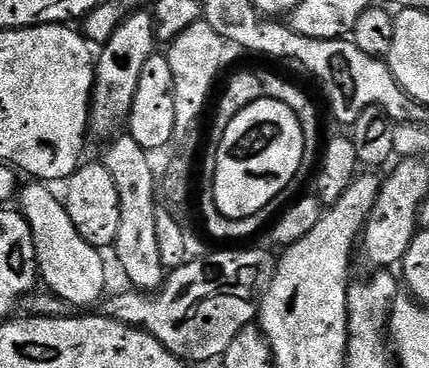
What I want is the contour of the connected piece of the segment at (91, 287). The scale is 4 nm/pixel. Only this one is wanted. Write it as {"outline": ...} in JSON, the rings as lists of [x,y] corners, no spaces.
{"outline":[[[29,182],[26,188],[24,185],[19,192],[19,211],[31,226],[37,270],[43,284],[49,287],[46,289],[66,305],[73,307],[74,304],[77,307],[74,309],[81,310],[84,304],[93,304],[106,295],[105,260],[101,257],[104,255],[75,230],[75,222],[71,222],[71,214],[67,214],[64,199],[49,188],[52,187],[45,182]]]}

